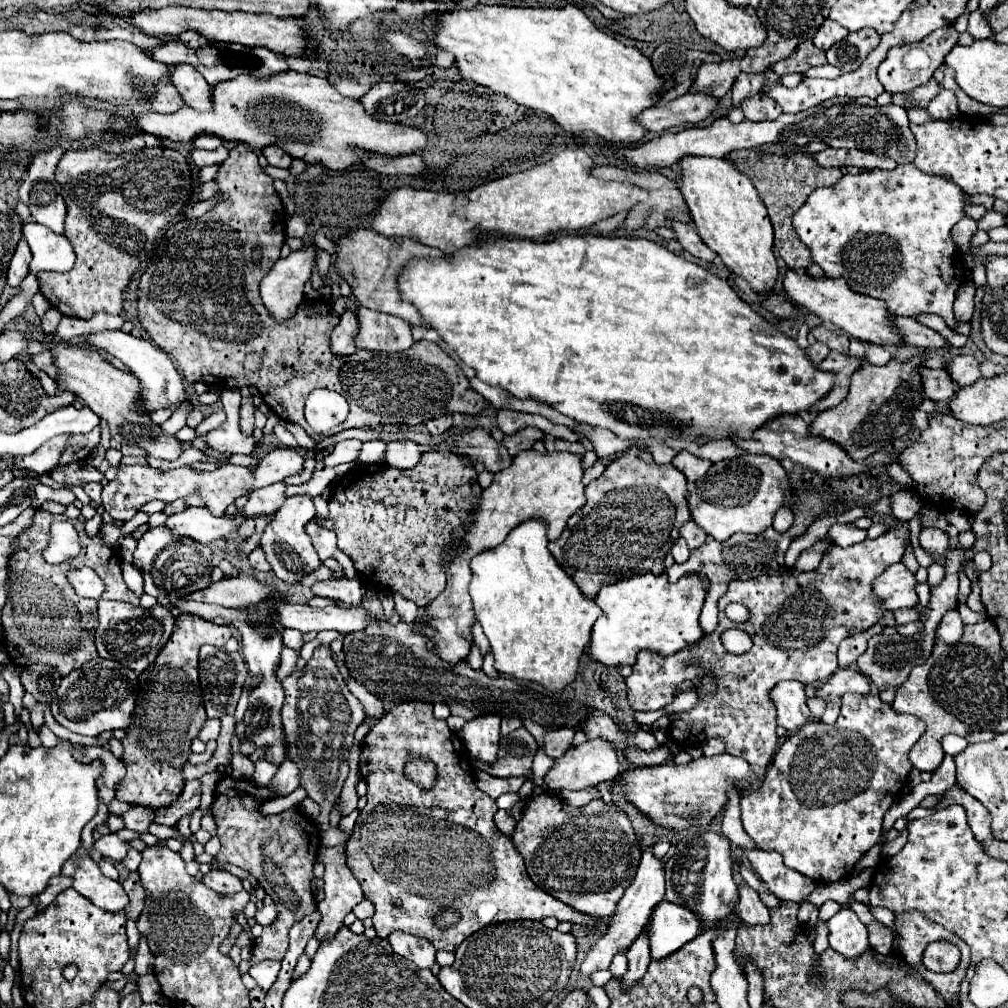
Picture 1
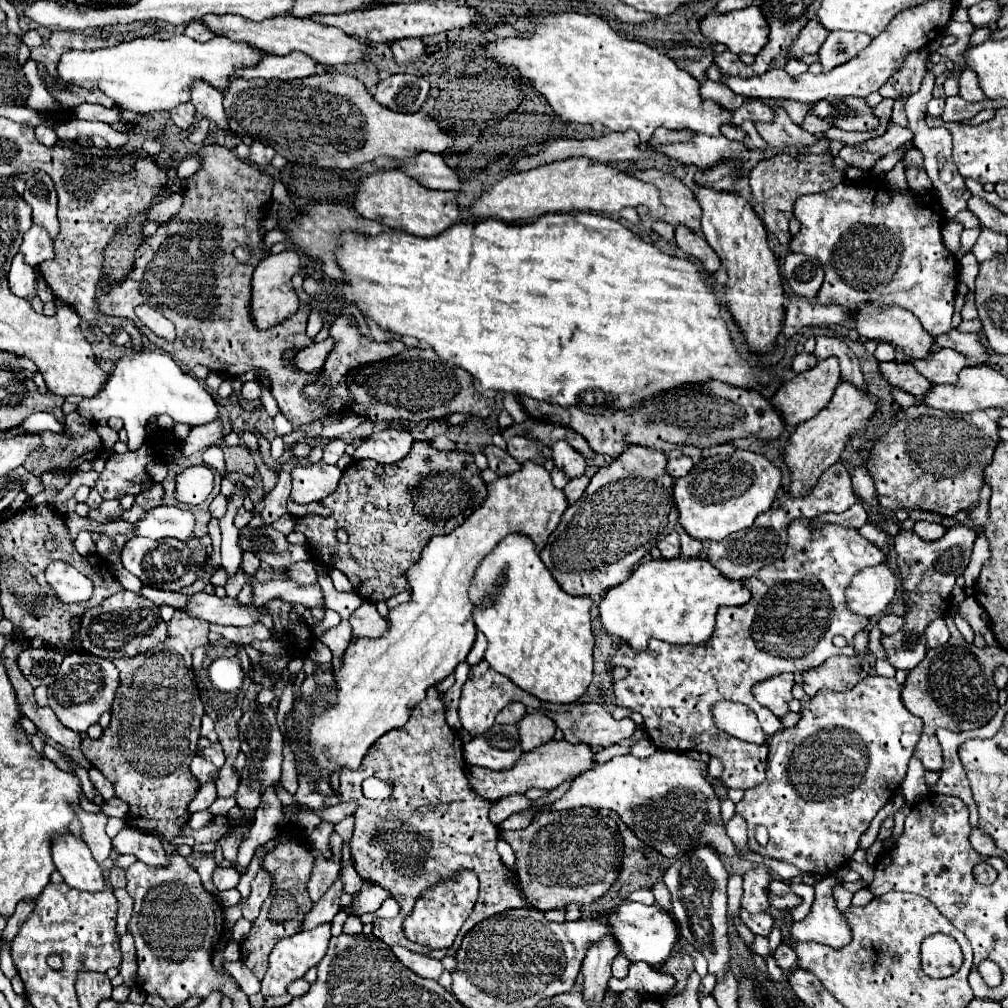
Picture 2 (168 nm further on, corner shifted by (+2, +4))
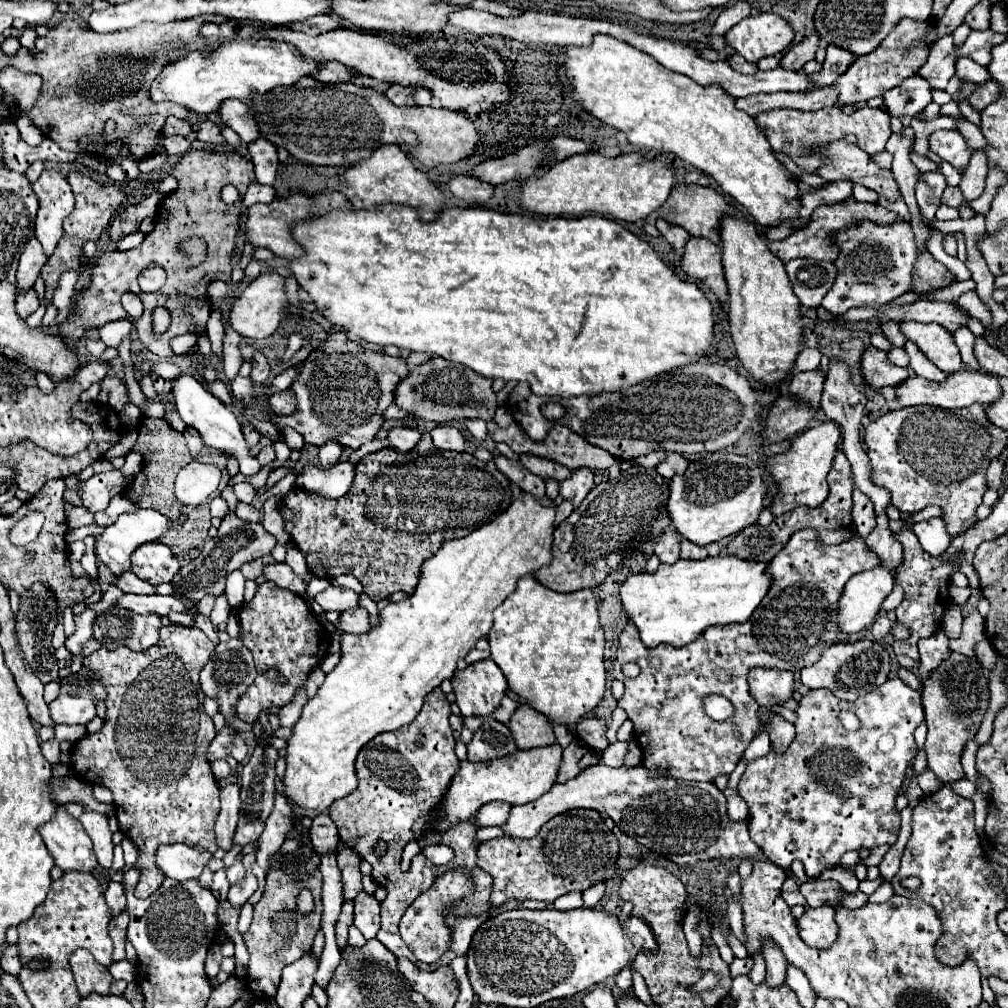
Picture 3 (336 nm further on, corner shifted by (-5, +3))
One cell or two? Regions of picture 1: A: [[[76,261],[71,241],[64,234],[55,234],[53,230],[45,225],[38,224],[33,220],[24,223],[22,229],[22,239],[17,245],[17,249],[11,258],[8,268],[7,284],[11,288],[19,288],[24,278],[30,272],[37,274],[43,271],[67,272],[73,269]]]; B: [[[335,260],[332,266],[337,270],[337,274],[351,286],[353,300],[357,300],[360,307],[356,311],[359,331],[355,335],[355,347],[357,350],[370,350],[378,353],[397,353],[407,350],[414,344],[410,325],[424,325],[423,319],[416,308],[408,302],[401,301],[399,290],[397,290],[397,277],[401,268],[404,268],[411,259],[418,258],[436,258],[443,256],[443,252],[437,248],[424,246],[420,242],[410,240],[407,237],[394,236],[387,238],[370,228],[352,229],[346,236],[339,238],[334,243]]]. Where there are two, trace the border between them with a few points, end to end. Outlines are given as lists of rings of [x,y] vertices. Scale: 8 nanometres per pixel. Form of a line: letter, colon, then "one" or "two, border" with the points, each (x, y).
A: two, border (22, 239), (26, 241), (31, 255), (28, 264), (30, 271)
B: two, border (361, 306), (396, 315), (410, 324)

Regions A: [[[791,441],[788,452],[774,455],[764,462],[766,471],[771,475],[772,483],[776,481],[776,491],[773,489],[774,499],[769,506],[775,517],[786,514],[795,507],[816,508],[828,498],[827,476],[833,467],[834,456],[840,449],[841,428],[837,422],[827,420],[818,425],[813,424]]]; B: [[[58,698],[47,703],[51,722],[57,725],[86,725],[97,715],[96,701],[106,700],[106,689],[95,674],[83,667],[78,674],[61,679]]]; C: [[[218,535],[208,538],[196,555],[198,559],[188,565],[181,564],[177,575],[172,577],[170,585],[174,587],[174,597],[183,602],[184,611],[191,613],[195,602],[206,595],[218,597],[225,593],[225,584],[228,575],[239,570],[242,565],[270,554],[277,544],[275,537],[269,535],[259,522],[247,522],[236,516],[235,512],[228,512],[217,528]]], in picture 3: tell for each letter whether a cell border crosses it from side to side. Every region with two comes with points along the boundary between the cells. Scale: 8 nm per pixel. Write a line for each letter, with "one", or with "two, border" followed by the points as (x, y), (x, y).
A: one
B: one
C: one

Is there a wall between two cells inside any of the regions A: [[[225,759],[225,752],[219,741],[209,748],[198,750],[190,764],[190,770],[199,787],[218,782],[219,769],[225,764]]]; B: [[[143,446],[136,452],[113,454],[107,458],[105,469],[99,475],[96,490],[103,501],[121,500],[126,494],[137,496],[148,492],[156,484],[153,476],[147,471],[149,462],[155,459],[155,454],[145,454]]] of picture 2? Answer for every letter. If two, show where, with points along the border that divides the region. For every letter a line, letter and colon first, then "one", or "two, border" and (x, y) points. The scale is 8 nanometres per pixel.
A: two, border (196, 757), (202, 756), (220, 768)
B: one

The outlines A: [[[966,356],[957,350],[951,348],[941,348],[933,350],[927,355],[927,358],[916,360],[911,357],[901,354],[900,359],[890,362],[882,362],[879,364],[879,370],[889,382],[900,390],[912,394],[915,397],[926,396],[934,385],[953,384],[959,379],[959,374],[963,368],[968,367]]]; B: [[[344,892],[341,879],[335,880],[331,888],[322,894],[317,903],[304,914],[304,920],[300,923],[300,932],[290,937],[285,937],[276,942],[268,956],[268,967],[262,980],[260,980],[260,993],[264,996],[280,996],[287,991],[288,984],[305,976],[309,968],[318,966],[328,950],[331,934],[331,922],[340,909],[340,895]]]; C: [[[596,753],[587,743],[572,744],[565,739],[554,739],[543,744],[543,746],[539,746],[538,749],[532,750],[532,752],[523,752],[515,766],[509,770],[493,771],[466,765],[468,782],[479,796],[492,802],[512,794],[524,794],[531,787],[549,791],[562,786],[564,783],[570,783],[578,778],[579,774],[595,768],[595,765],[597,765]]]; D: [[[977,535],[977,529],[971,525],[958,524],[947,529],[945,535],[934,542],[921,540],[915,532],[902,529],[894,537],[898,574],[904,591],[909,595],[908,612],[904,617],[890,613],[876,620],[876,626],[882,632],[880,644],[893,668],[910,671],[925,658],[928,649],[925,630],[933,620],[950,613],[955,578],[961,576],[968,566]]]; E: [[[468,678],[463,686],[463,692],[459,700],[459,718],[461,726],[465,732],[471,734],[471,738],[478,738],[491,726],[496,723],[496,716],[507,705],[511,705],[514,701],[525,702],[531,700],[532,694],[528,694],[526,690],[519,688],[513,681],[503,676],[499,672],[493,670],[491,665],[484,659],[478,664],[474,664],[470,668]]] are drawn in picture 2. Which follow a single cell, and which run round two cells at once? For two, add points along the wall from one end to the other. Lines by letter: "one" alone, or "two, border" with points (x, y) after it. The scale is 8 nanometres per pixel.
A: two, border (899, 359), (908, 361), (933, 385)
B: two, border (330, 923), (320, 923), (300, 931)
C: one
D: two, border (904, 617), (903, 623), (897, 630), (890, 634), (882, 635)
E: one

